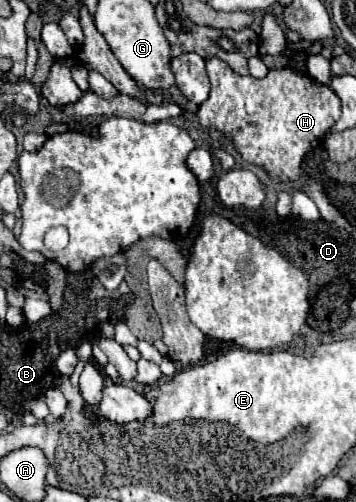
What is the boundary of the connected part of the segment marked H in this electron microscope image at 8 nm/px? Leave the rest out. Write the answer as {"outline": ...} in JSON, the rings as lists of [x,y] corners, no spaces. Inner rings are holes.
{"outline":[[[210,58],[206,72],[212,82],[212,92],[198,108],[200,124],[230,134],[244,160],[264,166],[276,180],[298,180],[306,152],[316,148],[322,136],[340,118],[340,98],[336,92],[290,68],[270,70],[258,80],[232,72],[220,58]]]}

